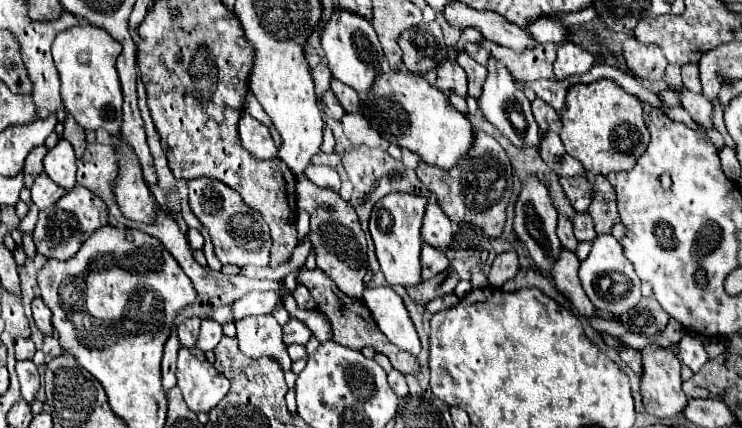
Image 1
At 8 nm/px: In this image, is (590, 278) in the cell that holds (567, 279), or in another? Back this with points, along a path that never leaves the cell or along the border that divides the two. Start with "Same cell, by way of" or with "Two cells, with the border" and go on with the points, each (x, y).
Two cells, with the border (580, 261), (578, 277), (581, 281), (581, 286), (587, 293), (589, 300), (593, 301), (597, 310)

